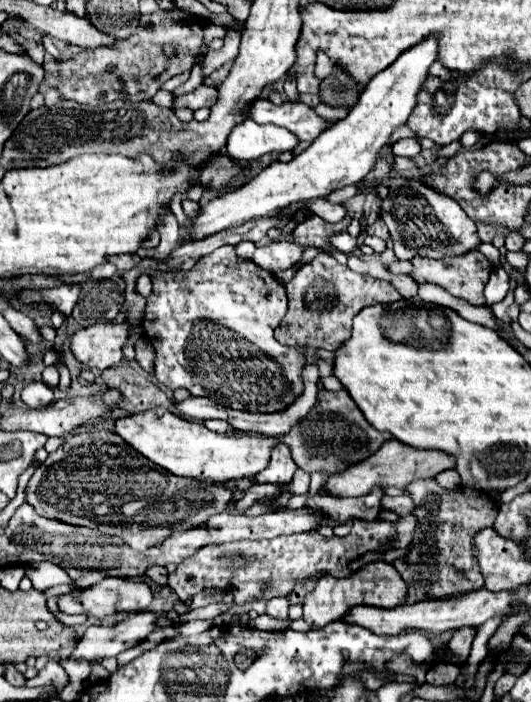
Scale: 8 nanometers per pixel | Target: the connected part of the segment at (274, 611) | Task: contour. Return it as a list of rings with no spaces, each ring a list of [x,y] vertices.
[[[279,597],[279,599],[269,599],[267,601],[267,607],[265,607],[265,613],[275,617],[275,619],[287,619],[287,609],[289,609],[289,601],[285,597]]]

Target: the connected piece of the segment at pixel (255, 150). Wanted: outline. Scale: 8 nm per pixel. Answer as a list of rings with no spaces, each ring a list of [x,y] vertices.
[[[245,119],[233,131],[227,139],[227,153],[237,161],[255,161],[265,153],[281,153],[291,151],[299,139],[277,125],[259,125],[251,119]]]

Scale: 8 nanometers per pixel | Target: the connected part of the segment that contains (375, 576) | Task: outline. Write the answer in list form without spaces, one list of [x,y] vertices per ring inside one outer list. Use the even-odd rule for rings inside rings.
[[[375,561],[361,567],[347,579],[321,579],[317,587],[305,597],[303,603],[303,621],[313,627],[325,627],[331,621],[343,619],[353,605],[377,605],[377,607],[397,607],[403,605],[407,599],[407,583],[401,579],[397,569],[389,563]]]

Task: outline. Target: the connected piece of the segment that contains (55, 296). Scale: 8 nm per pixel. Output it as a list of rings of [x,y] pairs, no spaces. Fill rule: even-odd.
[[[73,283],[73,285],[61,285],[61,287],[55,287],[55,289],[27,289],[27,291],[21,291],[21,301],[25,303],[49,303],[53,305],[57,311],[61,311],[63,315],[71,315],[73,307],[77,305],[79,301],[79,295],[81,295],[81,285]]]

